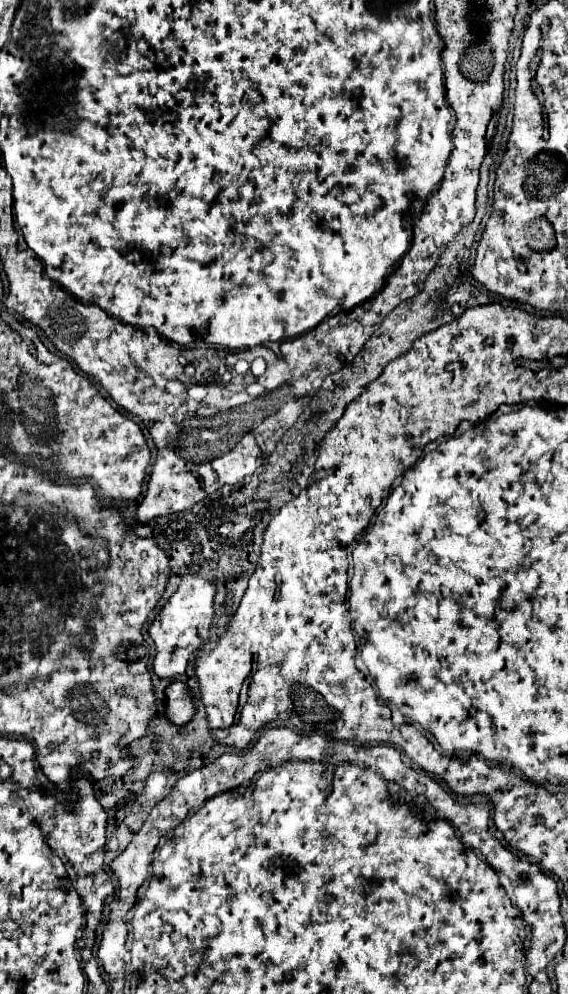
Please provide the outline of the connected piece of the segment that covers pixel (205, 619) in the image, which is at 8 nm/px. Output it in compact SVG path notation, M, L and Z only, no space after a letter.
M183 577L179 589L171 595L171 599L163 605L157 619L149 627L149 637L155 643L155 661L153 671L159 679L183 675L187 671L189 661L199 651L203 643L203 629L209 633L211 617L213 617L213 597L215 597L215 581L203 577Z

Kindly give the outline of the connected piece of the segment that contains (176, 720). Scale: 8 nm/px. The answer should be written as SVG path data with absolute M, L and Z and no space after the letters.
M175 681L165 689L165 715L173 725L185 725L195 713L189 691L183 683Z

